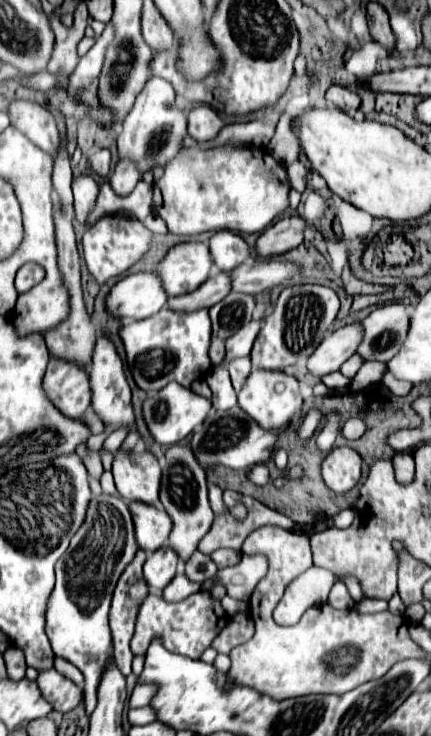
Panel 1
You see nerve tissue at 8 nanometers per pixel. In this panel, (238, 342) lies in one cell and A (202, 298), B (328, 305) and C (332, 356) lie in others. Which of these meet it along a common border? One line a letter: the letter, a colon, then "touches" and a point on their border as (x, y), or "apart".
A: apart
B: touches (258, 333)
C: apart

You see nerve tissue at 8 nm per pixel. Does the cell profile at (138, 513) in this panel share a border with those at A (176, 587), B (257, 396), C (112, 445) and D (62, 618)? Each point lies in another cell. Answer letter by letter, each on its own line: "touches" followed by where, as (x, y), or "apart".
A: apart
B: apart
C: apart
D: touches (133, 525)

